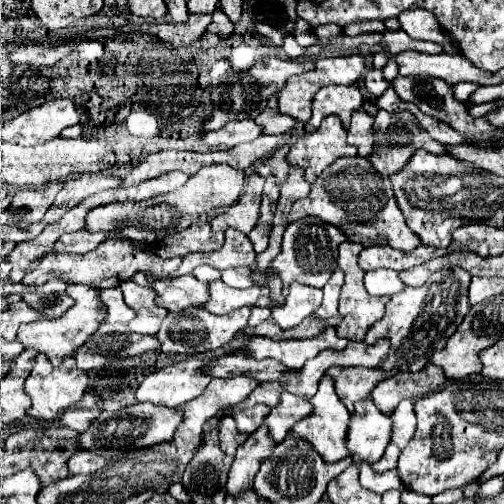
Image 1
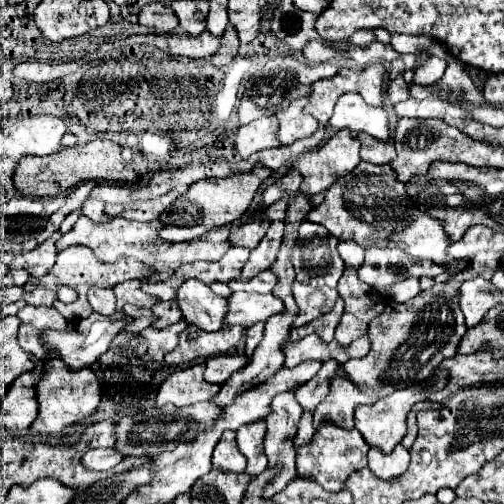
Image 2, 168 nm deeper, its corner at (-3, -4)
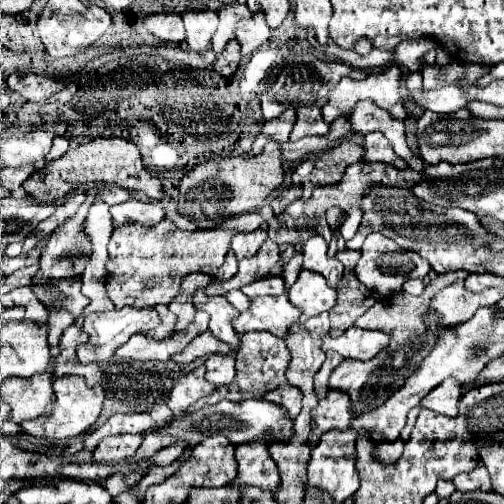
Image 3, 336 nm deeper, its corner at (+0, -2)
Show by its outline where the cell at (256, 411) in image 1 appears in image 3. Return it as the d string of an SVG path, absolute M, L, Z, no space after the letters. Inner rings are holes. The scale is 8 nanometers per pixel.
M250 442L236 446L238 460L238 486L258 486L262 490L280 490L280 476L276 462L268 454L268 446L264 442Z

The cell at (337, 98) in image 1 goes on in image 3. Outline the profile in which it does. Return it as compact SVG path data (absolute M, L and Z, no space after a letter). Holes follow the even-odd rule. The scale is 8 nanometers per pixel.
M370 100L358 102L354 112L348 116L348 120L358 134L366 134L366 132L374 132L374 130L382 132L392 142L394 152L400 158L404 158L410 164L410 168L414 168L418 172L424 172L424 162L408 148L404 120L394 118L388 110L376 106Z

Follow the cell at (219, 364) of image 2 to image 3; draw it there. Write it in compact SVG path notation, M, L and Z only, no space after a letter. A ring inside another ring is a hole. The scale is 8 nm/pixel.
M230 354L226 356L210 356L206 362L206 380L222 386L222 384L230 384L234 378L234 358Z

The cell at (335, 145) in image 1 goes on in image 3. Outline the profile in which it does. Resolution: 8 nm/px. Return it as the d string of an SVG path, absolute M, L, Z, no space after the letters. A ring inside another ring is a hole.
M342 142L332 150L326 150L318 156L308 156L292 172L292 184L312 184L312 186L332 186L342 182L346 166L360 162L364 158L364 148L354 142Z

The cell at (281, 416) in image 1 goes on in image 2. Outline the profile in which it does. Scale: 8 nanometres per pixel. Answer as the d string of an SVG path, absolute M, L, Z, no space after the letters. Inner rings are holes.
M333 360L325 362L317 376L313 376L305 386L295 390L295 400L301 404L301 408L305 412L313 414L313 410L319 404L319 400L329 392L329 388L327 388L329 386L329 378L335 374L337 366L339 366L339 362L333 362Z

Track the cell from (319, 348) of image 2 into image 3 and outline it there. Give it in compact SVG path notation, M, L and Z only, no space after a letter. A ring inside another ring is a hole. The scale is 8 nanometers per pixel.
M352 326L342 336L338 336L338 354L352 360L370 360L380 350L388 348L388 344L390 344L390 334Z

